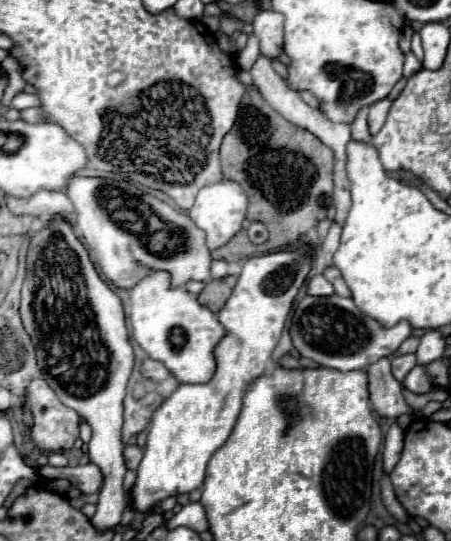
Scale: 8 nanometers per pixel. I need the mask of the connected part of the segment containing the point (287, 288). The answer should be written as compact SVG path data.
M304 243L294 251L272 251L246 259L240 279L218 313L226 335L214 349L216 371L208 383L182 383L152 415L148 425L148 441L144 459L138 467L132 503L138 511L150 511L158 501L198 489L206 479L210 457L230 437L248 383L266 371L276 343L284 331L292 303L306 279L300 279L300 269L310 271L312 245Z

